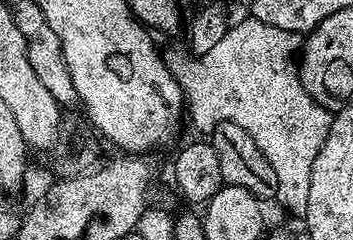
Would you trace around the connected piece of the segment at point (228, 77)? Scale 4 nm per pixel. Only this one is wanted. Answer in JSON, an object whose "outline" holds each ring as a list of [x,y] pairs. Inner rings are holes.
{"outline":[[[248,16],[246,20],[247,21],[239,21],[236,25],[234,22],[234,24],[228,28],[227,34],[218,40],[213,47],[209,47],[209,51],[195,56],[188,55],[186,52],[183,54],[183,51],[176,52],[173,58],[175,82],[181,87],[181,91],[185,98],[185,113],[189,121],[191,117],[192,127],[199,132],[196,134],[210,135],[215,129],[215,126],[223,121],[237,123],[237,127],[241,127],[241,131],[248,133],[253,139],[253,143],[257,143],[261,155],[265,155],[265,159],[269,159],[269,167],[273,167],[274,173],[277,174],[277,191],[275,192],[274,200],[276,202],[280,201],[289,212],[303,215],[306,214],[307,204],[309,203],[309,175],[313,175],[313,159],[317,159],[317,151],[321,151],[321,147],[329,135],[329,127],[331,126],[333,113],[332,110],[318,105],[318,103],[307,94],[305,87],[301,83],[301,79],[299,78],[299,66],[297,64],[297,54],[301,49],[300,38],[289,31],[281,31],[281,27],[269,27],[269,23],[261,23],[253,16]]]}

